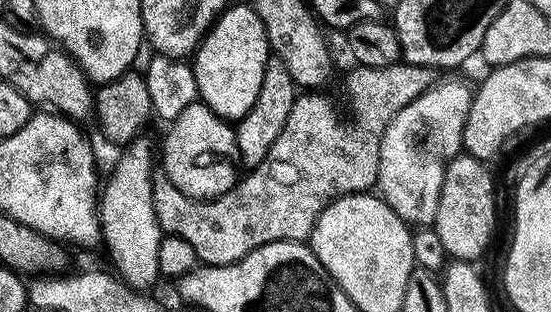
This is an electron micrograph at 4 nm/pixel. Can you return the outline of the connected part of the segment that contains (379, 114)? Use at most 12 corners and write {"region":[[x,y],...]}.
{"region":[[357,66],[353,126],[305,92],[275,148],[212,202],[155,186],[162,231],[230,266],[312,239],[377,186],[395,116],[434,71]]}

